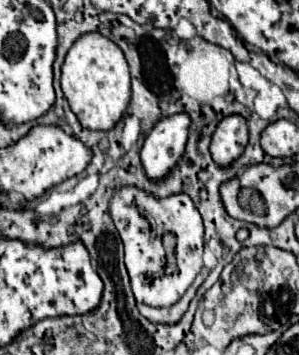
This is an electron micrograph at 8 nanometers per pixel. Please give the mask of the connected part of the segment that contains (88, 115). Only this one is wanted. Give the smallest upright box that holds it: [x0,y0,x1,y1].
[62,35,130,131]

